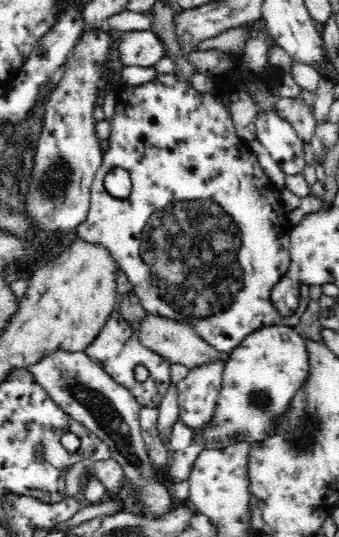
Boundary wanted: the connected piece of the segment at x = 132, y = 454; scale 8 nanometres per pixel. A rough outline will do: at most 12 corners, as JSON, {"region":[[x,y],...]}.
{"region":[[79,351],[26,369],[109,447],[139,517],[175,496],[147,453],[142,405]]}

